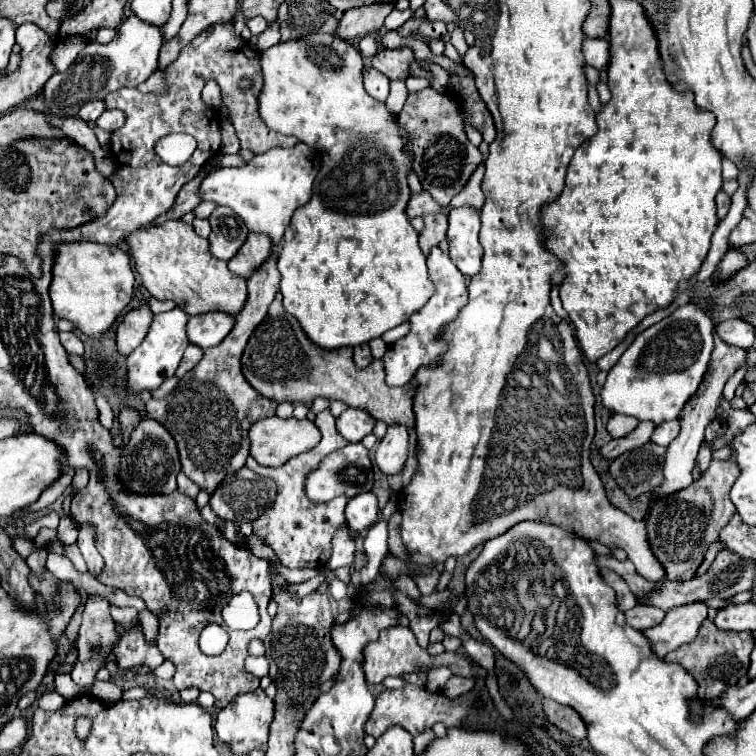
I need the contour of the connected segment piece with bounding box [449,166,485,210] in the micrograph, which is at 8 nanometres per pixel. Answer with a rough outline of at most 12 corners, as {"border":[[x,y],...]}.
{"border":[[479,166],[467,186],[451,200],[451,208],[471,206],[481,210],[485,196]]}

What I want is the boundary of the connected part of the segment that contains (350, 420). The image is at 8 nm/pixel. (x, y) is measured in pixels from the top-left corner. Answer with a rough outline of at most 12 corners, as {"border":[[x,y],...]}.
{"border":[[357,408],[337,418],[337,430],[347,442],[371,434],[375,418]]}

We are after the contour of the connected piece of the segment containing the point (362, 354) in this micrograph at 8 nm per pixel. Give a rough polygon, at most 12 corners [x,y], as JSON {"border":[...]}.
{"border":[[367,344],[355,346],[353,360],[359,369],[366,368],[373,360]]}

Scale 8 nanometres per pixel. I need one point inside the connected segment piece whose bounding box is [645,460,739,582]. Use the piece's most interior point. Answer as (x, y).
(680, 529)

